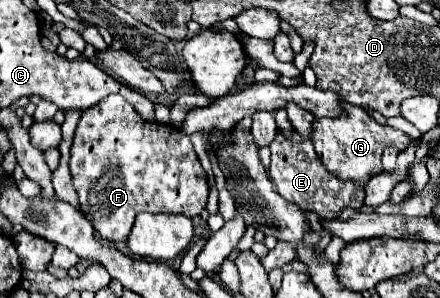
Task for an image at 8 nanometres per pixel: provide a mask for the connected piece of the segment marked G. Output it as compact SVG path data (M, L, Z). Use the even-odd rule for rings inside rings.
M345 104L345 112L339 118L321 118L313 124L313 144L317 154L321 154L325 168L339 178L357 182L361 188L365 188L373 176L383 172L381 154L387 146L395 144L399 150L405 150L411 142L415 142L415 146L421 144L421 140L413 140L401 130L377 124L363 108L351 104Z

